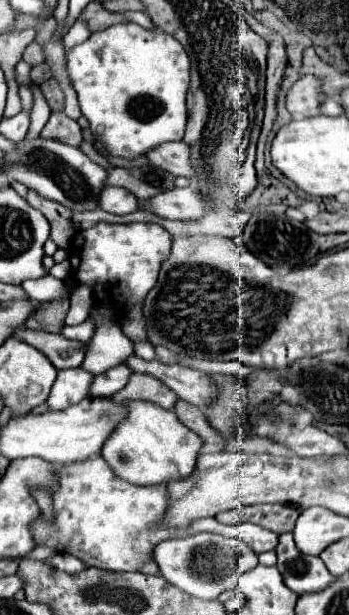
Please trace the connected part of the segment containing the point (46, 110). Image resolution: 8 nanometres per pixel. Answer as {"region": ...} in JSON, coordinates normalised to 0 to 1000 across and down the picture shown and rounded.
{"region":[[[89,137],[83,146],[95,150],[100,166],[95,166],[95,179],[89,179],[89,205],[83,205],[77,224],[112,224],[112,215],[123,211],[123,205],[135,202],[135,195],[146,189],[146,176],[129,166],[129,156],[106,137]]]}

